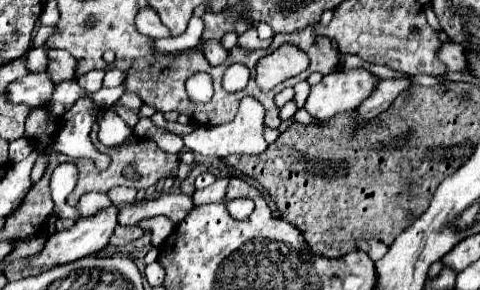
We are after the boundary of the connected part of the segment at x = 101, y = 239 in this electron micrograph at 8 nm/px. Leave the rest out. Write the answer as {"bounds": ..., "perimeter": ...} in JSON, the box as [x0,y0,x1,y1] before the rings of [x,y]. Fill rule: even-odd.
{"bounds":[27,205,117,269],"perimeter":[[[111,205],[111,207],[99,211],[97,215],[89,217],[89,219],[79,219],[71,229],[65,229],[65,231],[49,235],[49,239],[43,245],[43,249],[39,253],[27,257],[27,261],[29,261],[31,267],[49,269],[49,267],[55,267],[55,265],[67,265],[67,263],[73,263],[77,259],[89,257],[89,255],[93,255],[93,253],[97,253],[97,251],[107,247],[109,237],[113,235],[115,227],[117,227],[117,209]]]}

